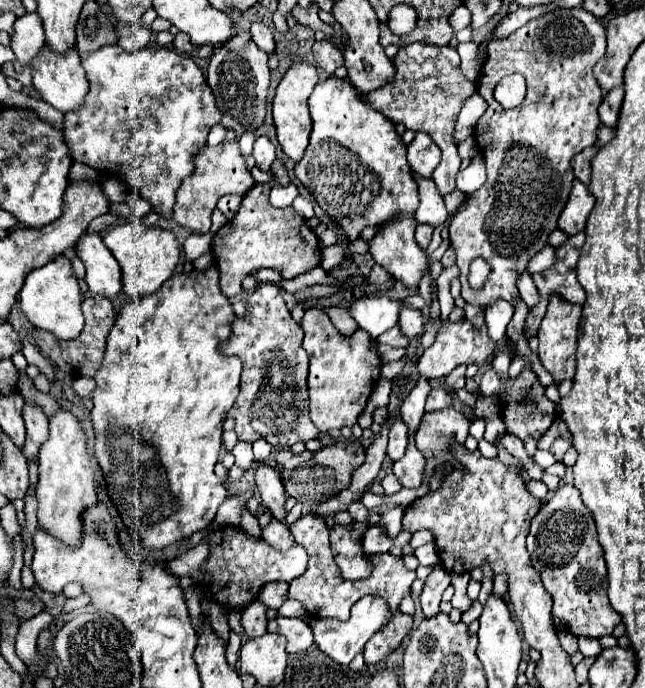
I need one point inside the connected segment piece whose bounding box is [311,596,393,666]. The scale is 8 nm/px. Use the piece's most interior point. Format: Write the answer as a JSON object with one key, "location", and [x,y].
{"location":[339,640]}

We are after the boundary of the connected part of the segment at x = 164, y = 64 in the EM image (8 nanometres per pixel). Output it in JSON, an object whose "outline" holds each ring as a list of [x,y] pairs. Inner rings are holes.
{"outline":[[[115,44],[91,52],[83,60],[83,68],[87,72],[89,92],[77,110],[65,114],[63,136],[71,148],[71,158],[99,172],[119,176],[129,186],[137,188],[161,218],[173,218],[175,192],[181,186],[181,180],[193,172],[193,156],[205,146],[209,130],[221,120],[221,110],[199,66],[171,48],[125,52],[119,44]]]}

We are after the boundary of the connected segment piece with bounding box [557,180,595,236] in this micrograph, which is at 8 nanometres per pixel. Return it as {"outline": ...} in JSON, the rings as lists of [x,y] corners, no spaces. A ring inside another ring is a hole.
{"outline":[[[579,180],[573,182],[573,190],[569,194],[569,204],[565,204],[557,228],[561,228],[567,236],[573,236],[585,228],[587,216],[595,206],[595,198],[587,192],[587,186],[581,184]]]}

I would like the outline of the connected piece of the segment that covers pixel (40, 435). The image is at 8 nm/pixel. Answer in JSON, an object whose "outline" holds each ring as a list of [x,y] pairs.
{"outline":[[[27,402],[25,426],[27,426],[27,440],[23,444],[23,454],[27,456],[27,460],[37,462],[39,448],[47,440],[47,434],[49,434],[49,420],[43,414],[43,410],[33,402]]]}

